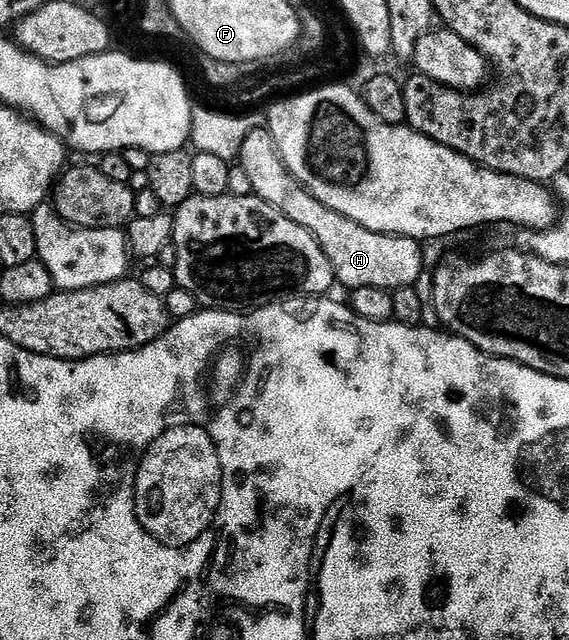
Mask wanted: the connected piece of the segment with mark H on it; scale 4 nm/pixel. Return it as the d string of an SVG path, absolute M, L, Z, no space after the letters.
M267 127L256 128L247 134L242 144L238 166L246 172L253 187L253 193L260 200L274 206L290 222L298 222L316 239L316 247L328 259L332 272L345 284L348 290L354 288L410 288L425 275L424 252L421 241L405 236L391 236L374 230L366 230L358 222L330 210L318 198L314 198L290 174L276 150L274 138Z

